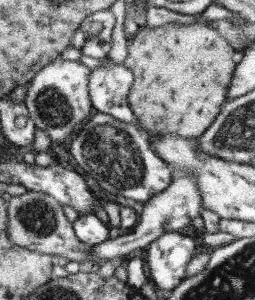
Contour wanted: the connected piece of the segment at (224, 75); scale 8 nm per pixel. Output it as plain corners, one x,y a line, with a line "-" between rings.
168,23
153,28
138,28
128,41
127,54
123,61
123,66
133,75
127,98
138,121
138,127
157,136
172,134
190,139
203,135
203,131
219,114
220,106
226,101
227,87
236,65
232,60
233,53
234,50
226,39
204,23

